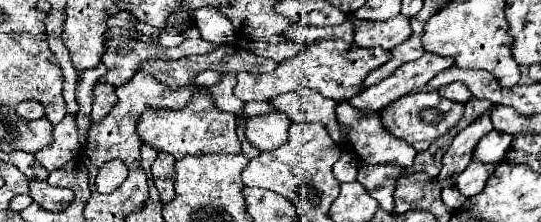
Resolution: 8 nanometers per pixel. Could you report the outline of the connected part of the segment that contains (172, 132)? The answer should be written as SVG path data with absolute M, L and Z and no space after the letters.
M197 92L191 104L183 110L163 110L163 108L147 108L137 120L137 134L139 138L153 146L157 152L173 154L177 160L183 156L203 156L203 154L239 154L241 142L235 134L237 118L229 112L219 112L213 106L211 96L207 92Z

